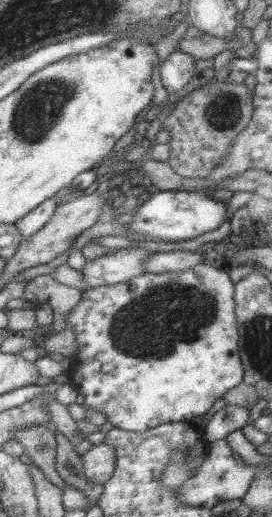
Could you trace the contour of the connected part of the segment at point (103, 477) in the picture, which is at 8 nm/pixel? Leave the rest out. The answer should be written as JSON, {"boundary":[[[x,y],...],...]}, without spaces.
{"boundary":[[[102,442],[92,447],[82,456],[85,475],[93,484],[105,485],[115,473],[117,450]]]}

